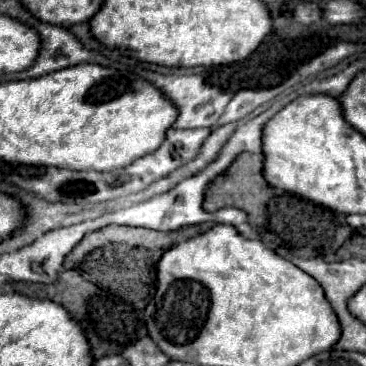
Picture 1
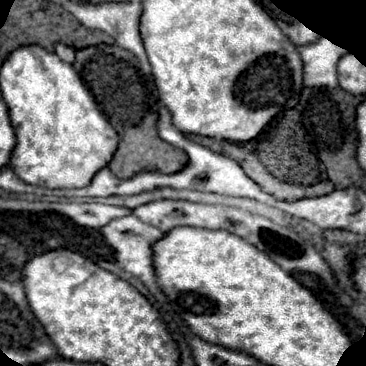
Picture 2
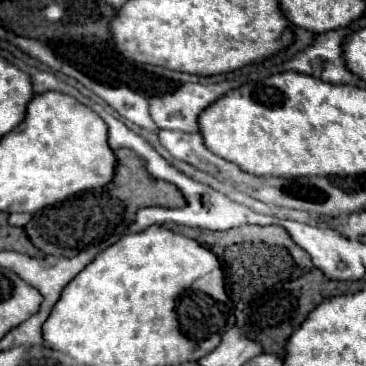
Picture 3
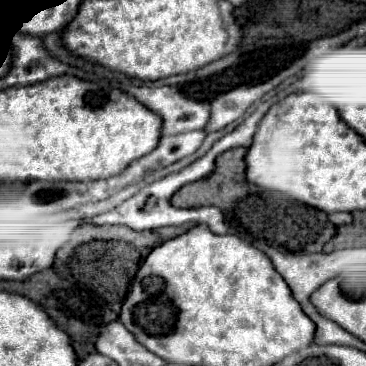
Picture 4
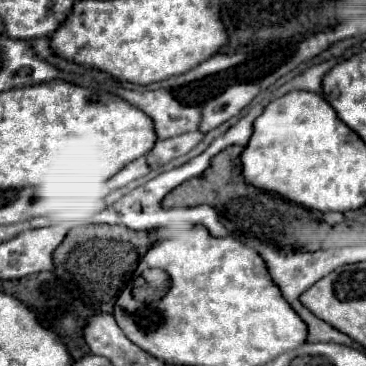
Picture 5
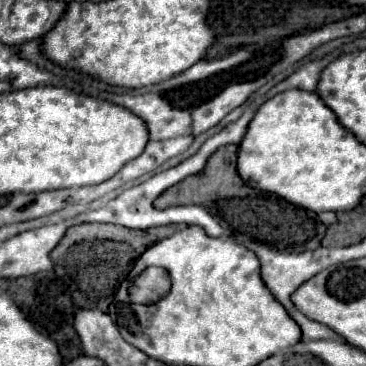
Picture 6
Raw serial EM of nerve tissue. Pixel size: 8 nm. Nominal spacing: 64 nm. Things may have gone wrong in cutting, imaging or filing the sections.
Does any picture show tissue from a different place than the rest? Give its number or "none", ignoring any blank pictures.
none

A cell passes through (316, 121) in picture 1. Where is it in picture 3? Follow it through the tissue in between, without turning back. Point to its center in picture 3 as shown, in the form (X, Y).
(61, 148)

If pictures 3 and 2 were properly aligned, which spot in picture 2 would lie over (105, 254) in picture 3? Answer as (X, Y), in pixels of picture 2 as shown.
(162, 80)

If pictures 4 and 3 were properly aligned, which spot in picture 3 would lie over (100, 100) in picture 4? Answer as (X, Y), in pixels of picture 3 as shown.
(265, 100)

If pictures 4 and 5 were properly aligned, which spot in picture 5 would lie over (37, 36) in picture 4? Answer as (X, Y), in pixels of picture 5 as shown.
(37, 36)

